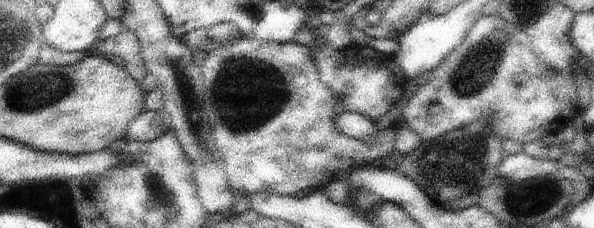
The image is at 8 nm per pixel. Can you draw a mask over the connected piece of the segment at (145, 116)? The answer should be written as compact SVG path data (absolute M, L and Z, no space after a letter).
M146 108L131 122L125 132L125 138L145 143L153 142L163 136L170 127L170 116L164 108L158 111Z

